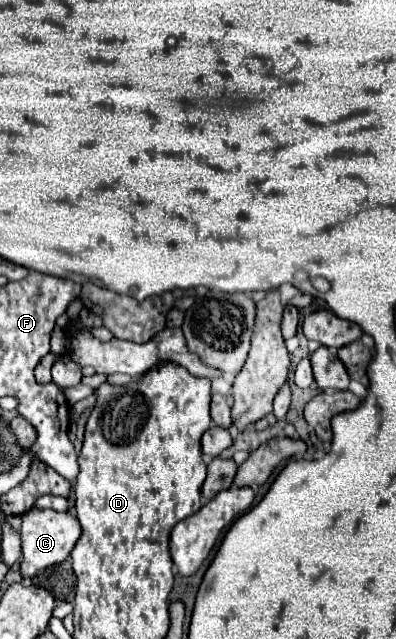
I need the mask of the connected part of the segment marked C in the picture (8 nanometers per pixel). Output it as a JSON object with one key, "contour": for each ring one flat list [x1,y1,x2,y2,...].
{"contour":[[30,509,28,513,24,513,22,515,22,529,20,529,20,535,22,535,20,575,22,577,36,577,38,573,46,571,48,567,66,561,72,547,80,539,80,533,82,533,80,523,70,513,58,513,52,509,46,509,46,511]]}

